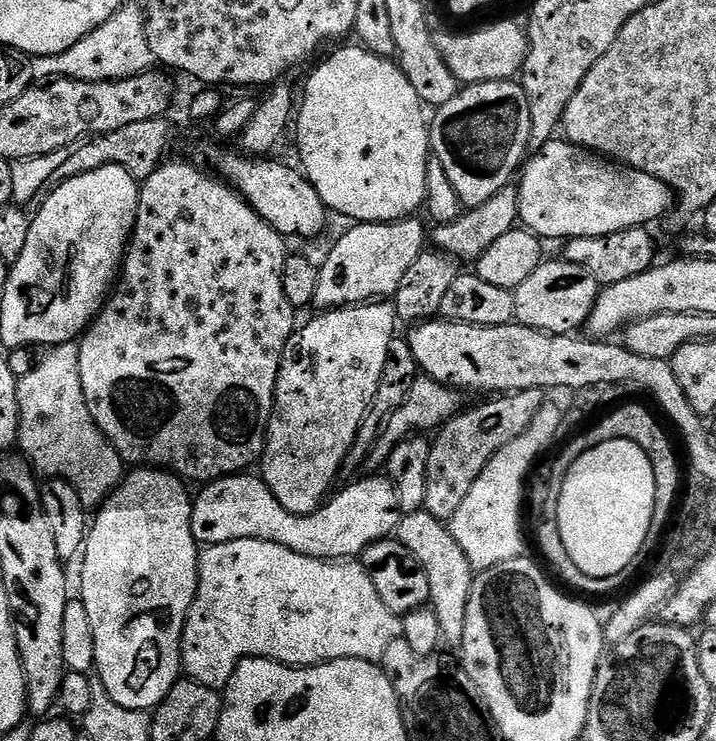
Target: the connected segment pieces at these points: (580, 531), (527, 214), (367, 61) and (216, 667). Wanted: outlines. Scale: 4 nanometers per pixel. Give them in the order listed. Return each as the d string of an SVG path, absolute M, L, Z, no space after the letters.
M605 440L602 446L594 446L594 450L582 454L582 458L578 458L578 462L574 462L574 466L568 472L566 482L562 486L558 502L558 530L562 534L562 546L566 546L566 554L570 554L570 558L574 558L574 566L578 566L578 570L582 570L582 574L586 574L590 578L605 580L619 572L627 573L628 567L635 562L636 555L645 551L644 543L646 542L646 534L650 534L650 522L654 518L655 505L656 487L654 486L654 470L650 466L650 458L646 458L643 450L634 446L634 442L629 440Z
M567 138L547 140L535 154L529 155L519 173L518 187L520 190L519 223L545 241L567 242L574 238L598 238L606 234L618 234L622 230L652 226L655 220L662 219L671 208L674 208L672 185L664 184L645 172L617 166L601 158L597 153L573 144Z
M359 46L334 53L313 70L294 120L296 144L300 147L299 163L304 175L335 215L337 212L340 216L349 216L352 222L390 224L394 220L415 217L416 211L424 208L430 124L426 116L424 120L423 114L416 112L416 108L416 91L399 63L375 56Z
M239 540L238 542L222 542L207 545L200 553L200 581L188 621L184 627L184 637L180 643L180 659L187 679L197 680L202 686L223 690L228 687L230 678L237 666L246 658L266 658L279 664L290 664L297 668L313 668L315 664L324 664L327 660L370 660L379 662L386 654L386 646L392 640L402 637L401 617L396 616L378 598L378 590L374 590L374 582L370 582L370 574L360 562L341 562L338 560L319 560L302 554L294 554L294 550L286 550L286 546L278 546L274 542L261 540Z

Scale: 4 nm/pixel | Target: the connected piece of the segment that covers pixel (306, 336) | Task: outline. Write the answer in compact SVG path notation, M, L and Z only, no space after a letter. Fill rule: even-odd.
M392 302L351 304L348 308L333 308L321 311L316 315L320 316L314 317L309 324L301 323L286 342L286 350L280 359L280 369L278 370L278 378L276 379L276 401L272 407L272 417L268 423L268 437L264 439L262 459L258 464L259 475L266 482L266 486L270 486L274 498L278 498L278 502L282 502L282 506L286 510L290 510L290 514L302 514L303 516L310 514L314 510L318 510L320 505L325 503L329 493L333 491L332 483L335 482L336 475L341 475L344 467L344 459L348 456L348 451L358 434L358 430L364 424L364 416L368 413L373 402L376 401L378 386L382 378L382 370L386 366L386 358L390 354L390 342L397 335L396 327L398 327L396 305Z

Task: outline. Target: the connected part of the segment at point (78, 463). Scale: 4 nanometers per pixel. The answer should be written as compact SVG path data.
M79 343L54 344L47 349L45 356L37 359L30 374L19 377L16 382L18 390L18 414L20 415L19 451L32 466L37 477L49 480L65 480L78 490L82 506L89 510L99 509L100 505L116 491L126 475L126 465L117 454L116 448L102 434L86 406L86 394L82 390L80 373Z

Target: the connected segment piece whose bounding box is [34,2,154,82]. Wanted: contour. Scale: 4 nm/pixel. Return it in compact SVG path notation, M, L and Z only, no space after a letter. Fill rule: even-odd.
M125 2L113 16L102 22L102 26L98 26L98 30L86 34L86 38L70 46L70 50L53 56L37 56L34 63L37 77L67 78L86 82L125 80L147 72L153 67L154 61L150 42L146 42L142 10L134 2Z

